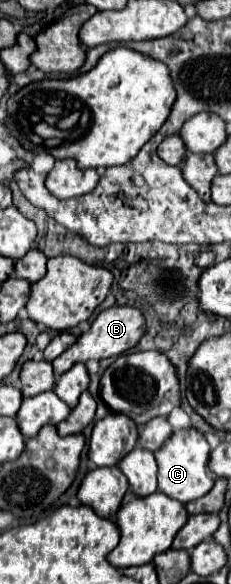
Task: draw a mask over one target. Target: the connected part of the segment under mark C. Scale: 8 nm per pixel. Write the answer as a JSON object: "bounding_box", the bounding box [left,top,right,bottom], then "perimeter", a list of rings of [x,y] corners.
{"bounding_box":[157,429,213,503],"perimeter":[[[185,429],[185,431],[173,431],[173,435],[157,449],[157,491],[165,493],[171,499],[177,499],[181,503],[195,501],[203,495],[207,495],[213,487],[213,475],[209,475],[209,453],[211,447],[205,441],[203,433],[197,429]]]}

